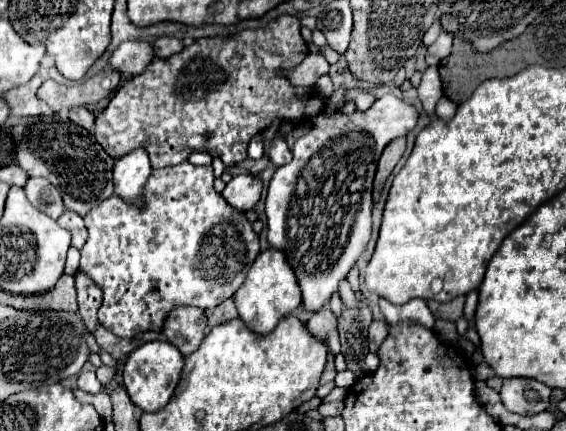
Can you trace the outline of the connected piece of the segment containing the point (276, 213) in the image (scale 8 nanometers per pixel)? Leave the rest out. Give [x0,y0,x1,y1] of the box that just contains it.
[267,95,419,311]

